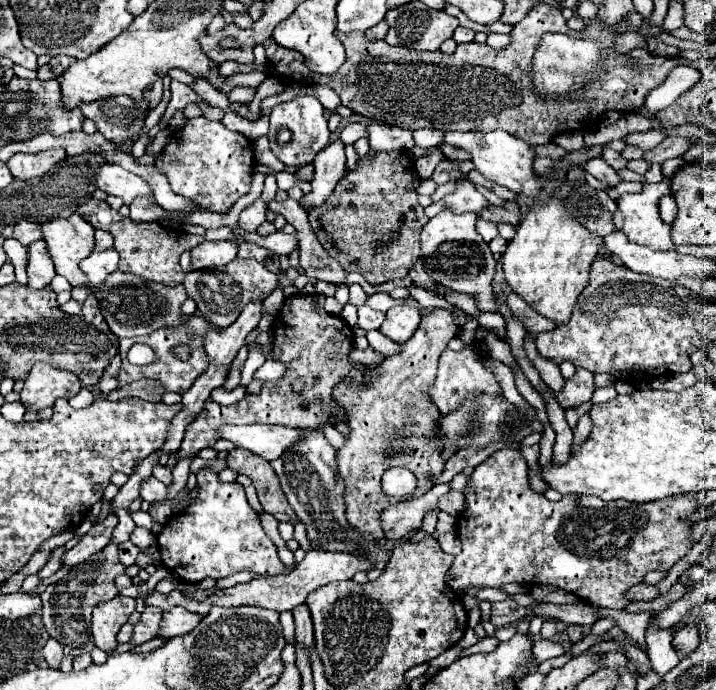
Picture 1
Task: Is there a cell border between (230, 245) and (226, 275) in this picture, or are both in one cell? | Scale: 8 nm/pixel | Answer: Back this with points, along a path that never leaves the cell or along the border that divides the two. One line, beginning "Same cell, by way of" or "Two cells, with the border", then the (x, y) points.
Two cells, with the border (191, 269), (204, 270), (226, 266), (227, 264), (229, 264), (229, 262), (232, 262), (233, 260), (235, 260), (235, 258), (238, 257)

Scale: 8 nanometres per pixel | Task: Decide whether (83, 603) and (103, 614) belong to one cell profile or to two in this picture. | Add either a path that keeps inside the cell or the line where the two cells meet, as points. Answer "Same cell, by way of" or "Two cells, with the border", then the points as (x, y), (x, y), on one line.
Two cells, with the border (96, 647), (91, 636), (91, 618), (93, 608), (96, 607), (98, 603), (101, 603), (102, 601), (112, 600), (115, 596), (118, 596), (120, 594)

